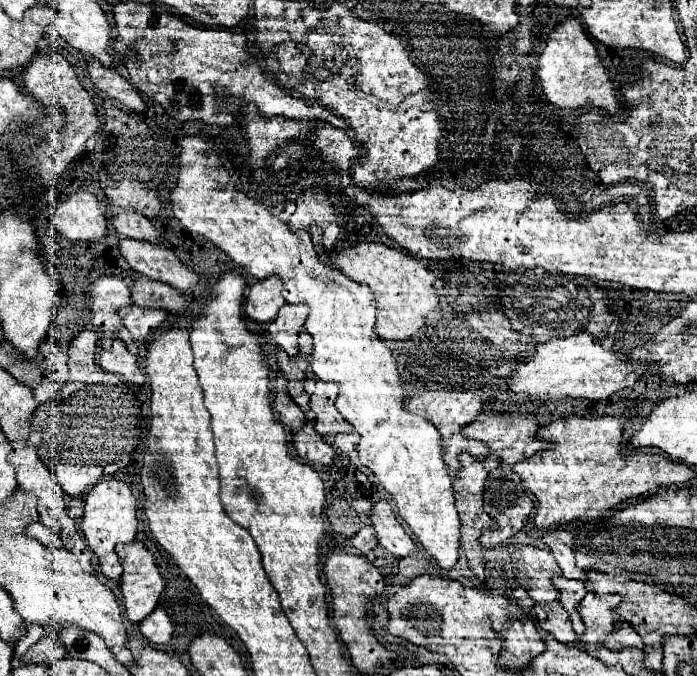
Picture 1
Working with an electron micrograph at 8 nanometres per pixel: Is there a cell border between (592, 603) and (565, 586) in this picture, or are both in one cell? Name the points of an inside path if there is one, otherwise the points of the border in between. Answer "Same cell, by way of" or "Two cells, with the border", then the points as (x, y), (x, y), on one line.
Two cells, with the border (578, 637), (584, 637), (586, 632), (585, 622), (581, 618), (578, 607), (588, 591)

